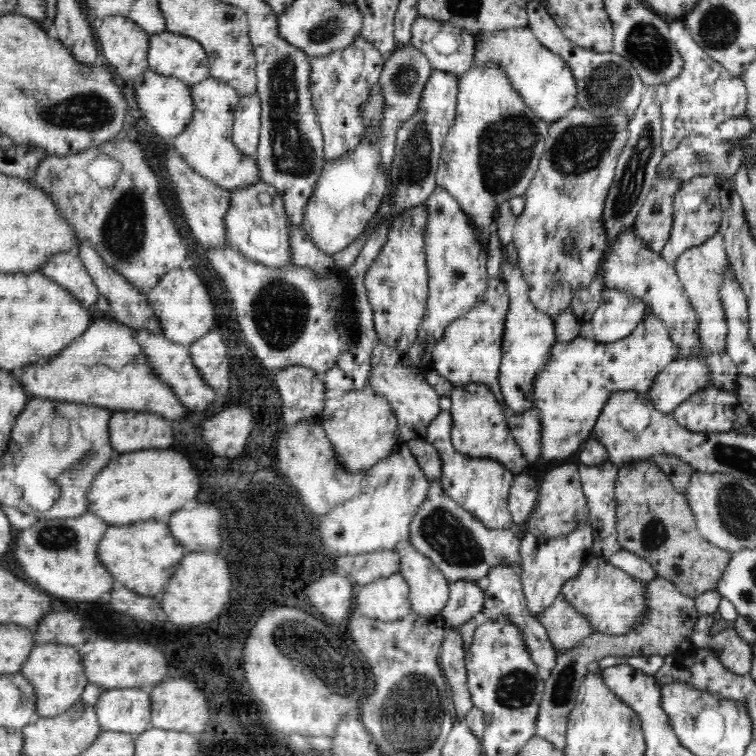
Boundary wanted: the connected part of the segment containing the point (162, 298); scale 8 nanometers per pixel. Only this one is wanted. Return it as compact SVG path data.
M178 268L168 272L146 295L163 335L172 342L188 347L214 328L214 306L210 304L206 286L194 270Z

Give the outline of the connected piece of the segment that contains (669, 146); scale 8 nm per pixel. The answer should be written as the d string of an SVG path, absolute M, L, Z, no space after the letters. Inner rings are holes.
M664 17L663 20L666 22L665 33L673 41L683 60L683 67L678 76L665 82L667 91L661 106L662 116L660 118L660 125L662 125L662 136L660 136L660 139L662 139L662 152L668 152L669 150L674 150L680 144L680 141L685 136L688 136L688 133L708 136L712 130L716 130L718 125L725 120L732 117L748 117L745 111L747 88L741 77L731 76L726 67L712 59L707 51L694 41L682 19L669 20L667 17Z

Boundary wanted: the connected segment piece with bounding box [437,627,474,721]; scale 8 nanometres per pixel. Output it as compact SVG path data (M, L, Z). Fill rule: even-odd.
M448 628L437 661L451 689L452 702L458 721L466 720L468 712L474 706L467 685L467 668L464 657L464 640L460 629Z

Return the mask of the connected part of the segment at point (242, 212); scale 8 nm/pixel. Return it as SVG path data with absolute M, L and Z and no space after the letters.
M258 180L231 191L223 225L229 246L245 258L265 266L284 268L291 265L288 222L282 197L273 185Z

